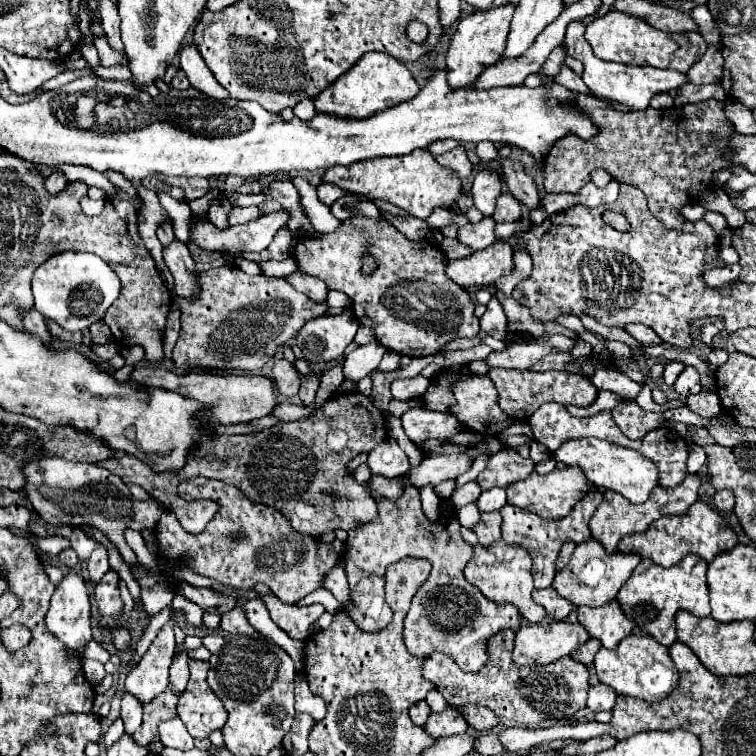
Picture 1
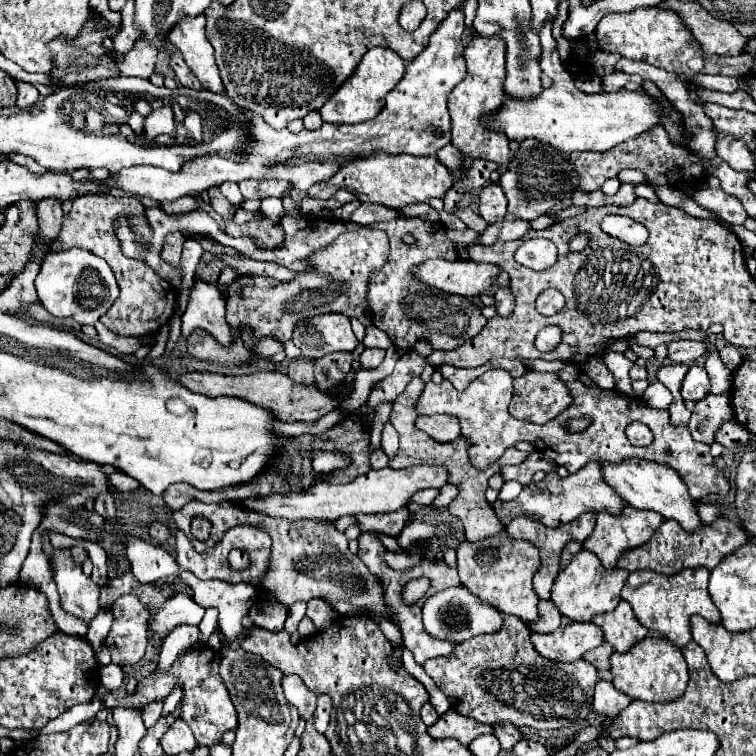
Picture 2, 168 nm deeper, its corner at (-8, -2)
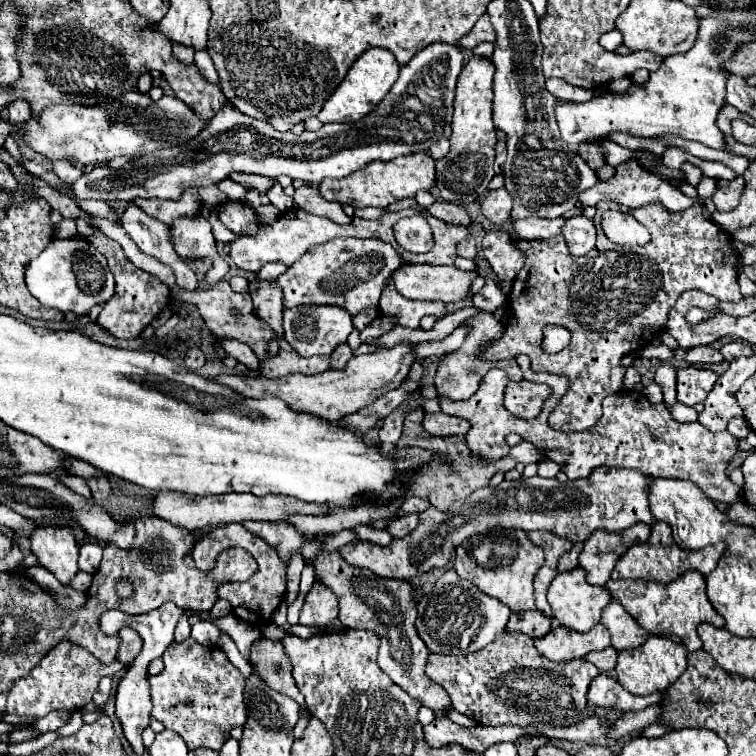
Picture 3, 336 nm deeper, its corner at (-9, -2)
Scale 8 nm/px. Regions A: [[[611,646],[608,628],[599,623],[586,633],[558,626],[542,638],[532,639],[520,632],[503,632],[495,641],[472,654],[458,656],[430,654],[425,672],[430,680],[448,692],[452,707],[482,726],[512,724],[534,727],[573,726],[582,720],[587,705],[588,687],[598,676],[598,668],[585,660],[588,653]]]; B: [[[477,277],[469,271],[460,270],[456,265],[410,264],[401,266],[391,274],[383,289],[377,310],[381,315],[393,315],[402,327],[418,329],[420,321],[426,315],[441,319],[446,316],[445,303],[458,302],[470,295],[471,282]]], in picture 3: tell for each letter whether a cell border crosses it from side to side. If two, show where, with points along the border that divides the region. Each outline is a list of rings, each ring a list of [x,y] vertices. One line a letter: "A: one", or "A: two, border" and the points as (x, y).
A: two, border (533, 639), (533, 645), (536, 649), (552, 661), (562, 662), (575, 657), (584, 658)
B: two, border (388, 281), (398, 293), (409, 299), (439, 300), (444, 303)

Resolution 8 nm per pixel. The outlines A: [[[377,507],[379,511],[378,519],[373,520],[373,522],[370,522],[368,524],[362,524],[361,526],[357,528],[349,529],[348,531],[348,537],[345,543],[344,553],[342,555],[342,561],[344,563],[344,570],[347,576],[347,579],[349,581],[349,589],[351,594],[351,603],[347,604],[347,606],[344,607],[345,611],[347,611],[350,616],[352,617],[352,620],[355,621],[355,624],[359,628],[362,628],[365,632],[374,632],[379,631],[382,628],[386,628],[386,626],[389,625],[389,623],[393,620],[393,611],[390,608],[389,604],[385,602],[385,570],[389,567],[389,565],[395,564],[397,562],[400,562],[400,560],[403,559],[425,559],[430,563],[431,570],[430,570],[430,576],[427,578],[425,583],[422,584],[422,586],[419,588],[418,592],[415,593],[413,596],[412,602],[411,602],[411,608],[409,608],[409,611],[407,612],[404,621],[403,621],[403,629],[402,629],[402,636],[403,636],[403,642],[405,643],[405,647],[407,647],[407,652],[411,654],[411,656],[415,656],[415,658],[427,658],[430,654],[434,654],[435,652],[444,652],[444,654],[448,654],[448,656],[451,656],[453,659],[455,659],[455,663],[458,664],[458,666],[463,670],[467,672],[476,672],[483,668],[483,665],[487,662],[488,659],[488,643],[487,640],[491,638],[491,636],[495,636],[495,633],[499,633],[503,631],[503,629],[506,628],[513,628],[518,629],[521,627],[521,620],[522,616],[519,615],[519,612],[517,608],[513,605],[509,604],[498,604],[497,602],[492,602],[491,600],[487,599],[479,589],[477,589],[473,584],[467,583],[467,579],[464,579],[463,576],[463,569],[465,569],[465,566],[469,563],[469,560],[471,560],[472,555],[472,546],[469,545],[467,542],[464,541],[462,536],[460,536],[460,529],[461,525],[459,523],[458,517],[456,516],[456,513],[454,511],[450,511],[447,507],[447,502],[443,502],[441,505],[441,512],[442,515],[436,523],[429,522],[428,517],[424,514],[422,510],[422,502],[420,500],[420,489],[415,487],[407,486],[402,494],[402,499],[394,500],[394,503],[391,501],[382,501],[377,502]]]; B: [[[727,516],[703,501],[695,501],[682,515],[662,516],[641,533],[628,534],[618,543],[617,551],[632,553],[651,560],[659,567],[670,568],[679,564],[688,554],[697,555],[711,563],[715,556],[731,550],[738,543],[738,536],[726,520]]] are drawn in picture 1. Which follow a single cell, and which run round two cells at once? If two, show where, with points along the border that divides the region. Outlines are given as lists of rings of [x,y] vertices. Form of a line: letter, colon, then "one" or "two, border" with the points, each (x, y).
A: one
B: one

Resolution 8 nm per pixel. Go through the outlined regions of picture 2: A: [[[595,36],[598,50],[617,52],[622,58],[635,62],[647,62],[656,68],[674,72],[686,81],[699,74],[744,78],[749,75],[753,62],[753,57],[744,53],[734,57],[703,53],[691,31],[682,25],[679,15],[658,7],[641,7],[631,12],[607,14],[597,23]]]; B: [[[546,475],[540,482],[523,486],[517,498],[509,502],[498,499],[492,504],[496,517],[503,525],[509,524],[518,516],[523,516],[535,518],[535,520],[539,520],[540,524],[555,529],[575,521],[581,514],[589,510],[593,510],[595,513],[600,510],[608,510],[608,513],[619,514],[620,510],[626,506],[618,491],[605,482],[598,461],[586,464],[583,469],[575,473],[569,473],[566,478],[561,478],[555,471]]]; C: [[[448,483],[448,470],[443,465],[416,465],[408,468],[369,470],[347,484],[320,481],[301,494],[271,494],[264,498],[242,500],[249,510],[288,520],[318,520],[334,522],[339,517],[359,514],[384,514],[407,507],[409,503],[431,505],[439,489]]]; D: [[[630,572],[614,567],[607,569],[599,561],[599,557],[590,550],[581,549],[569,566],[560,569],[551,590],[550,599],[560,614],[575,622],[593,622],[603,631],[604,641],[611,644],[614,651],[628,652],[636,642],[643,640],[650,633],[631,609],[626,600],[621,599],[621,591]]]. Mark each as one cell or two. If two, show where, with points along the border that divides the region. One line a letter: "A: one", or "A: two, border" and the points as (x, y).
A: one
B: one
C: two, border (438, 489), (432, 487), (420, 489), (411, 497), (411, 501)
D: two, border (621, 599), (610, 610), (597, 613), (589, 620)

